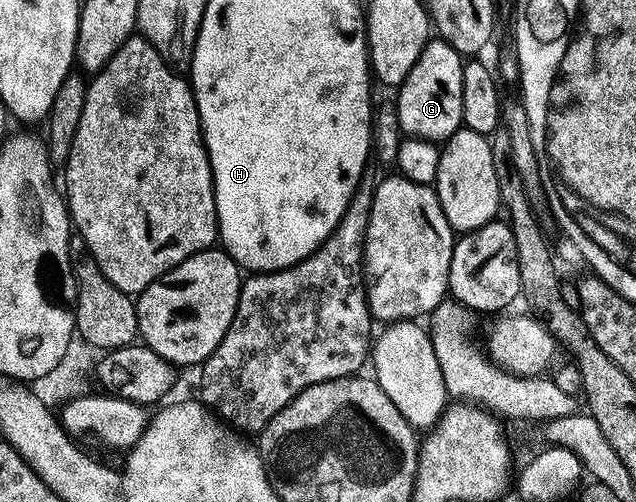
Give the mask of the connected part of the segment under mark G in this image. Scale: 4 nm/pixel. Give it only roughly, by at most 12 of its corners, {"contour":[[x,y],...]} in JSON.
{"contour":[[428,43],[400,89],[402,131],[443,142],[463,121],[464,61]]}

